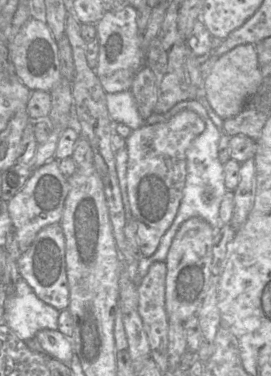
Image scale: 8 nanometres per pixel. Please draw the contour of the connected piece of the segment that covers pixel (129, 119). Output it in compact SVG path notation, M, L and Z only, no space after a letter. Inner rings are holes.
M130 90L106 94L106 106L113 123L123 123L131 130L135 130L144 125L166 122L174 113L187 110L187 101L177 103L166 113L152 113L147 119L140 116Z

